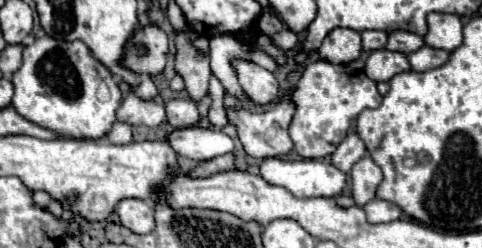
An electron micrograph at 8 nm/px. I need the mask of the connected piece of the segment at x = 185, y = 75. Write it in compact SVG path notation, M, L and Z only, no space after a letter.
M186 30L184 34L176 34L176 72L182 76L184 84L186 84L186 92L190 94L190 98L194 102L200 102L204 96L208 96L208 82L210 82L210 64L208 64L208 56L202 56L198 54L192 46L190 46L190 40L198 38L196 32L192 30Z

